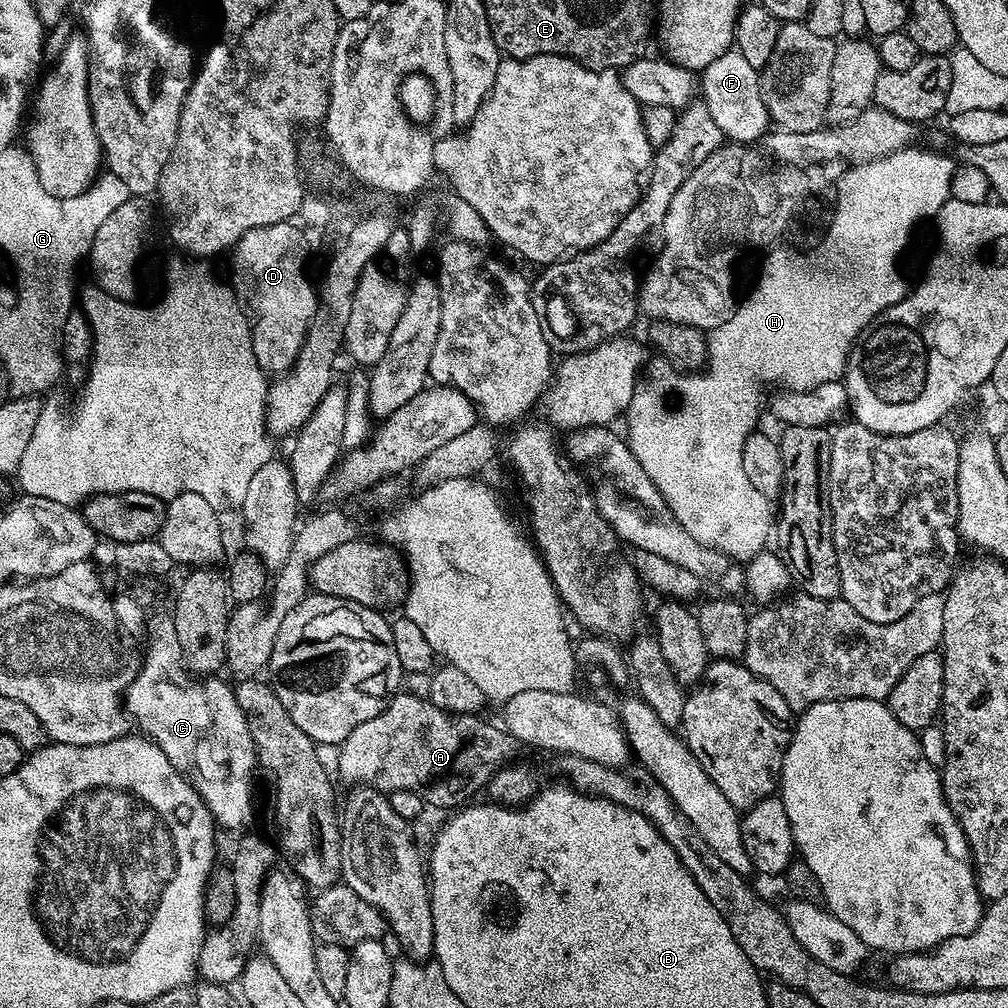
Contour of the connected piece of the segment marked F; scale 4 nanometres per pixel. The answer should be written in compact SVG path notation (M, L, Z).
M739 50L724 52L722 58L714 58L702 70L702 102L710 110L710 118L718 122L721 137L729 141L751 145L769 131L770 113L760 92L760 72L742 58Z

